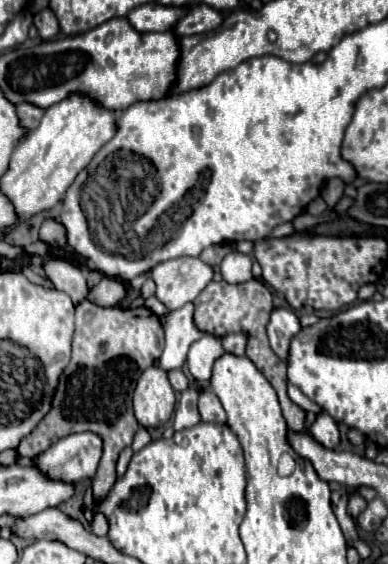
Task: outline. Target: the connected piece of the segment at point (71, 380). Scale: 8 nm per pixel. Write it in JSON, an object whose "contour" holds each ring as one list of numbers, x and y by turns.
{"contour":[[83,298,75,306,75,336,73,356,69,366,59,378,55,388,51,410,39,422,39,426,23,438,19,454,35,458,43,454,57,440,75,432,95,432,103,438,103,458,93,482,93,498,99,502,107,498,115,484,117,456,125,446,131,446,133,434,139,424,133,416,131,398,141,372,153,366,161,350,153,350,159,324,153,324,153,312,143,308,119,308,99,306,89,298]]}

